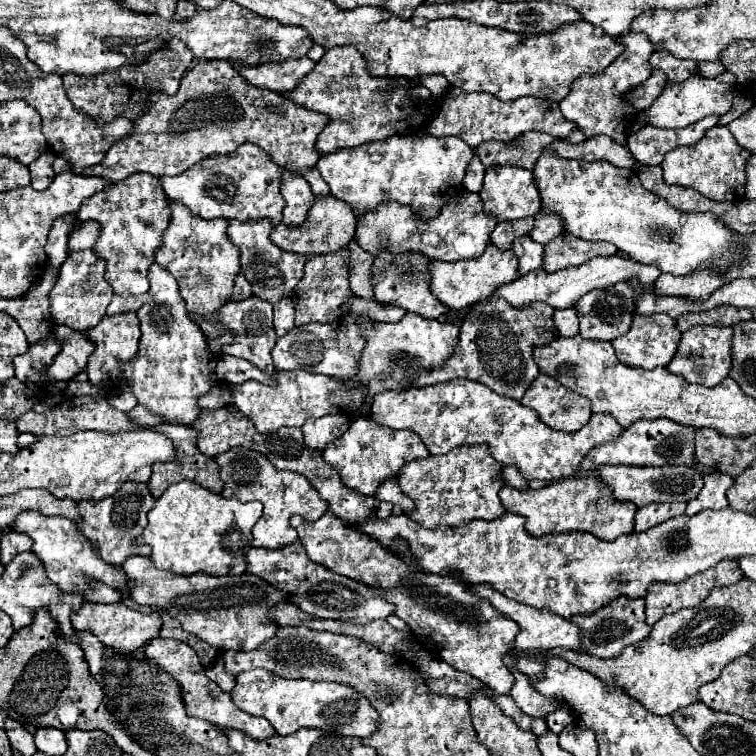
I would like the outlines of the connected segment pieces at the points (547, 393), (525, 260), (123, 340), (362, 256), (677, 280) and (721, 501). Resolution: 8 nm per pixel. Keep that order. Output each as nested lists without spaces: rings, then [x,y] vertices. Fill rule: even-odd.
[[[541,372],[541,374],[535,378],[535,382],[529,386],[529,390],[527,390],[527,394],[523,396],[521,404],[527,406],[527,408],[531,408],[531,410],[535,410],[535,412],[539,414],[539,418],[541,418],[549,428],[561,430],[561,432],[577,432],[577,430],[581,430],[581,428],[589,422],[589,418],[591,418],[591,402],[589,402],[589,398],[583,398],[581,394],[575,394],[573,390],[565,390],[565,386],[563,386],[559,380],[555,380],[555,378],[549,376],[549,374],[543,374],[543,372]]]
[[[529,236],[517,238],[513,244],[513,252],[519,260],[519,274],[527,274],[543,266],[543,244],[531,240]]]
[[[135,312],[103,316],[103,322],[99,322],[99,326],[93,326],[87,330],[87,336],[97,344],[95,352],[89,356],[89,364],[87,364],[89,382],[93,386],[101,386],[103,394],[111,394],[111,390],[115,390],[119,384],[121,362],[131,360],[137,352],[137,344],[139,344],[139,336],[141,336],[139,318]]]
[[[357,242],[349,244],[349,274],[351,274],[351,290],[359,298],[373,298],[373,282],[371,282],[371,266],[373,256],[359,248]]]
[[[699,270],[699,274],[685,274],[685,276],[671,276],[661,274],[655,282],[655,290],[659,294],[679,294],[685,298],[707,300],[711,292],[723,286],[723,274],[707,274],[707,270]]]
[[[709,472],[703,476],[703,488],[697,494],[695,500],[687,504],[685,514],[695,516],[701,510],[723,510],[727,508],[727,498],[725,492],[733,484],[733,478],[729,474],[719,474],[719,472]]]

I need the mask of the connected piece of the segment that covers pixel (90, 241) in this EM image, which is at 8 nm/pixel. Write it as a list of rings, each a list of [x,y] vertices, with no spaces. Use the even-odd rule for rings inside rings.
[[[83,222],[81,226],[77,226],[77,228],[69,234],[67,252],[91,248],[91,246],[97,242],[97,238],[99,238],[99,224],[95,224],[95,222]]]

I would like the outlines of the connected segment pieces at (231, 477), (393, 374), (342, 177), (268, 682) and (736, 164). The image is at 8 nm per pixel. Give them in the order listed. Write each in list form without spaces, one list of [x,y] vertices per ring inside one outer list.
[[[231,448],[223,454],[217,454],[215,462],[219,466],[219,476],[223,480],[221,496],[237,498],[239,502],[259,500],[263,504],[263,516],[253,526],[253,546],[271,548],[271,550],[283,548],[297,540],[297,532],[289,524],[289,518],[293,514],[299,514],[305,520],[313,522],[327,512],[327,502],[319,498],[317,490],[309,484],[305,476],[299,476],[287,470],[277,470],[263,454],[255,450]]]
[[[405,314],[405,318],[397,324],[385,324],[385,322],[377,322],[371,330],[365,332],[367,336],[367,344],[363,348],[363,356],[359,360],[359,374],[353,378],[357,382],[363,382],[363,386],[367,386],[373,394],[383,392],[383,390],[405,390],[407,388],[407,368],[399,368],[393,362],[393,354],[395,352],[407,352],[411,354],[411,366],[415,368],[435,368],[435,366],[443,366],[447,362],[447,358],[451,356],[453,348],[457,346],[457,336],[459,336],[459,322],[447,322],[441,324],[437,320],[431,318],[423,318],[419,314]]]
[[[391,136],[381,142],[367,142],[325,154],[317,162],[317,170],[329,184],[331,194],[347,202],[355,214],[373,210],[379,202],[395,200],[411,206],[425,220],[435,218],[439,208],[463,186],[465,168],[471,158],[473,148],[455,136]]]
[[[251,670],[237,676],[237,684],[231,692],[237,708],[247,714],[263,716],[275,728],[277,734],[287,736],[299,728],[319,728],[341,736],[369,738],[375,732],[375,710],[369,700],[355,694],[353,688],[333,682],[311,682],[311,680],[283,680],[267,670]]]
[[[715,126],[711,128],[695,146],[681,146],[681,148],[675,148],[671,150],[661,168],[663,168],[663,178],[667,184],[677,184],[677,186],[685,186],[685,188],[693,188],[697,190],[699,194],[707,196],[709,200],[717,200],[717,202],[735,202],[739,198],[745,198],[745,164],[749,160],[751,152],[749,150],[743,150],[737,142],[735,142],[735,136],[731,134],[731,130],[727,126]]]

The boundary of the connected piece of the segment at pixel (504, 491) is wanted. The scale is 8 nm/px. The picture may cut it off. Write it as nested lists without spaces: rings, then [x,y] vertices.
[[[595,476],[587,478],[565,478],[547,484],[539,490],[517,490],[507,484],[503,484],[499,498],[507,512],[515,512],[527,518],[527,532],[533,536],[545,536],[545,534],[559,534],[559,532],[589,532],[601,540],[613,542],[615,538],[623,534],[633,532],[635,524],[635,512],[637,506],[631,502],[617,502],[599,482]]]

